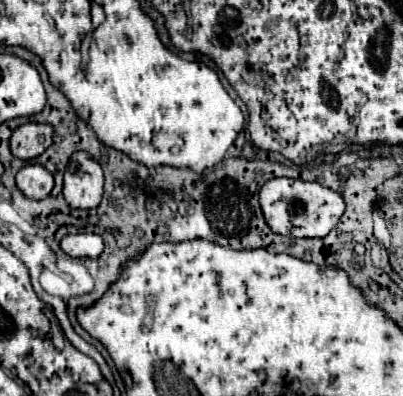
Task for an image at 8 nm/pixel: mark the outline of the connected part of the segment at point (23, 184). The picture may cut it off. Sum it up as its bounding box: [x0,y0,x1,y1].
[16,163,54,199]

